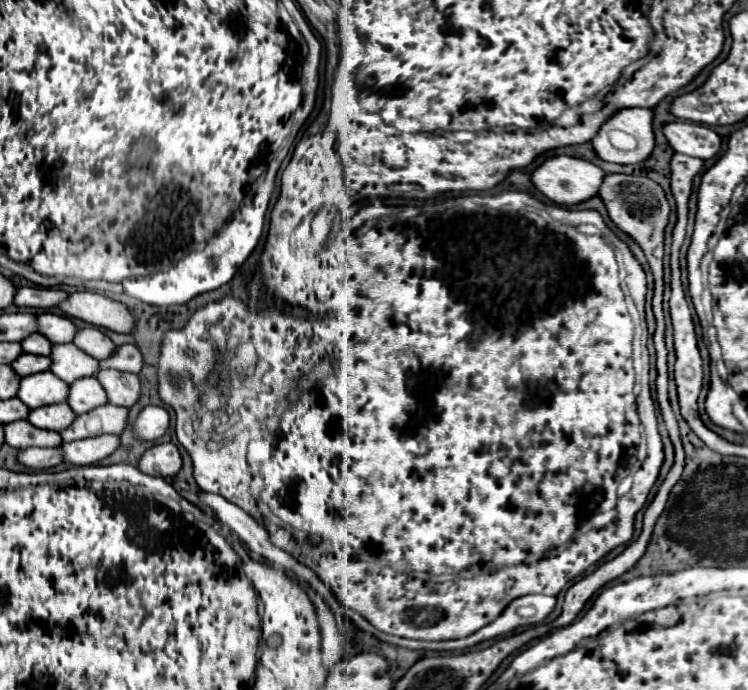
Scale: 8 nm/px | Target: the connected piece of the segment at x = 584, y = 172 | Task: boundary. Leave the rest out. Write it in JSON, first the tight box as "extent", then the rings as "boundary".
{"extent":[531,154,605,206],"boundary":[[[559,154],[559,156],[551,156],[547,158],[545,162],[541,162],[533,172],[531,172],[531,182],[533,186],[549,196],[551,202],[563,206],[571,206],[571,204],[579,204],[591,196],[597,196],[597,190],[601,186],[601,180],[603,180],[605,172],[597,166],[593,166],[591,162],[583,160],[583,158],[575,158],[575,156],[565,156],[565,154]]]}

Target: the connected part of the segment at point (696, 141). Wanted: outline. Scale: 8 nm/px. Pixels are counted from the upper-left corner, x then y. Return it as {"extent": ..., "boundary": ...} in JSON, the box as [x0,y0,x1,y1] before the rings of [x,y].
{"extent":[663,122,721,160],"boundary":[[[669,122],[663,134],[675,152],[701,160],[713,158],[721,148],[721,138],[711,128],[695,122]]]}

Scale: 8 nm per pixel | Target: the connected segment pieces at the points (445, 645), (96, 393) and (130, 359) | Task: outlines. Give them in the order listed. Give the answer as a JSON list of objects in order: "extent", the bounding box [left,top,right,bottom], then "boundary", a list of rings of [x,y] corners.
[{"extent":[347,594,557,652],"boundary":[[[539,594],[521,596],[521,598],[513,600],[513,604],[509,604],[509,606],[505,608],[505,612],[501,612],[501,616],[497,616],[497,620],[493,620],[493,624],[487,624],[485,628],[477,630],[475,634],[471,634],[471,636],[467,636],[467,638],[461,638],[461,640],[447,640],[447,642],[423,642],[423,640],[417,642],[417,640],[405,640],[405,638],[389,636],[389,634],[383,634],[383,632],[373,632],[373,628],[369,626],[369,622],[367,622],[365,618],[361,618],[359,614],[355,614],[353,610],[347,610],[347,618],[349,618],[359,630],[369,632],[369,634],[373,634],[375,638],[379,638],[379,640],[383,640],[383,642],[387,642],[387,644],[393,644],[393,646],[401,646],[401,648],[409,648],[409,650],[435,650],[435,652],[443,652],[443,650],[445,650],[445,652],[451,652],[451,650],[463,650],[463,648],[475,646],[479,644],[479,642],[483,642],[483,640],[491,640],[491,638],[495,638],[495,636],[507,634],[507,632],[511,632],[511,630],[515,630],[515,628],[519,628],[519,626],[533,626],[533,624],[539,624],[539,622],[543,622],[543,620],[551,614],[551,610],[555,608],[555,602],[557,602],[557,598],[553,598],[553,596],[539,596]]]},{"extent":[67,376,107,414],"boundary":[[[95,376],[79,378],[73,384],[69,384],[67,404],[73,408],[75,414],[89,412],[91,408],[97,408],[97,406],[101,406],[105,402],[107,402],[105,390],[101,388],[101,384],[97,382]]]},{"extent":[99,344,143,374],"boundary":[[[123,344],[123,346],[117,346],[115,352],[109,358],[105,358],[105,362],[99,362],[99,370],[113,368],[119,372],[137,374],[141,370],[141,364],[143,364],[143,358],[141,358],[141,352],[137,350],[137,346]]]}]

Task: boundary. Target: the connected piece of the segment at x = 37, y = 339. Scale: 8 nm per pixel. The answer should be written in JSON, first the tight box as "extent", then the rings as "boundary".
{"extent":[19,334,51,356],"boundary":[[[41,334],[25,336],[25,340],[21,340],[19,344],[23,346],[23,352],[27,352],[27,354],[49,356],[49,352],[51,352],[51,342],[45,336],[41,336]]]}

